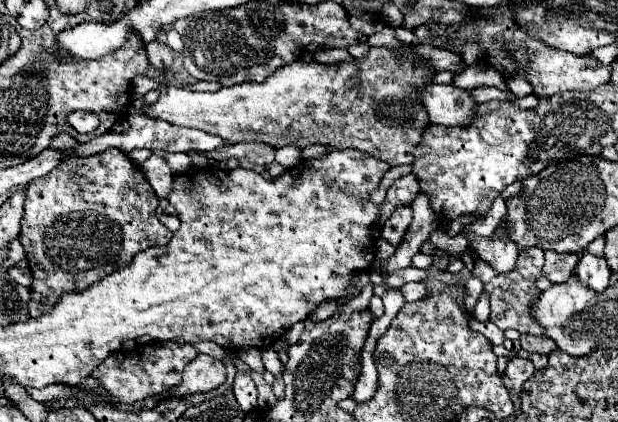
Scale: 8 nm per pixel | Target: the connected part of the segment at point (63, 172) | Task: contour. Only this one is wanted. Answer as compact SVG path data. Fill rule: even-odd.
M59 133L51 139L51 149L57 149L65 153L61 163L45 177L33 181L27 185L25 195L25 215L21 221L21 233L19 241L27 253L29 269L33 271L35 283L31 287L31 301L29 301L29 315L41 317L43 313L51 311L55 303L71 291L85 291L93 283L101 281L115 269L125 269L131 265L133 257L139 251L145 251L153 245L167 243L167 235L173 233L159 221L157 207L159 197L155 195L153 187L149 185L147 177L143 175L141 167L133 163L123 151L117 147L109 147L103 153L97 155L85 155L75 157L73 147L77 147L77 139L73 139L69 133ZM41 297L47 297L47 305L41 305Z

